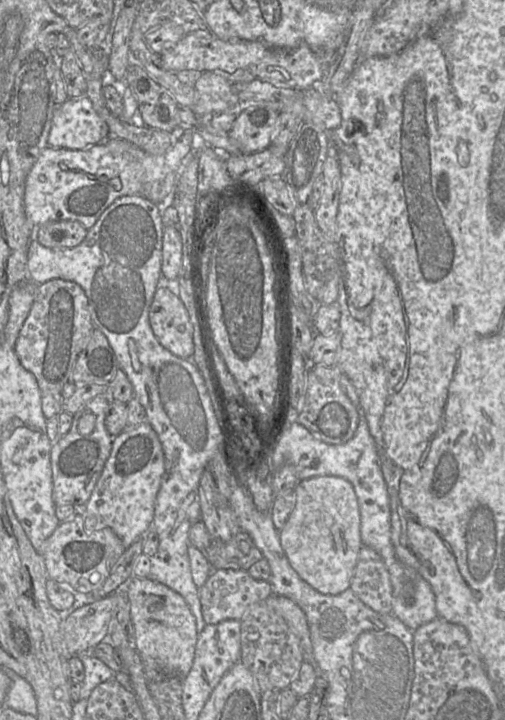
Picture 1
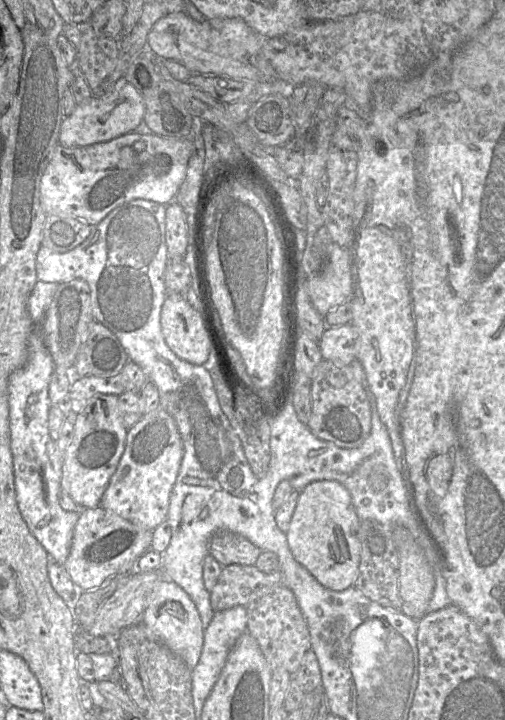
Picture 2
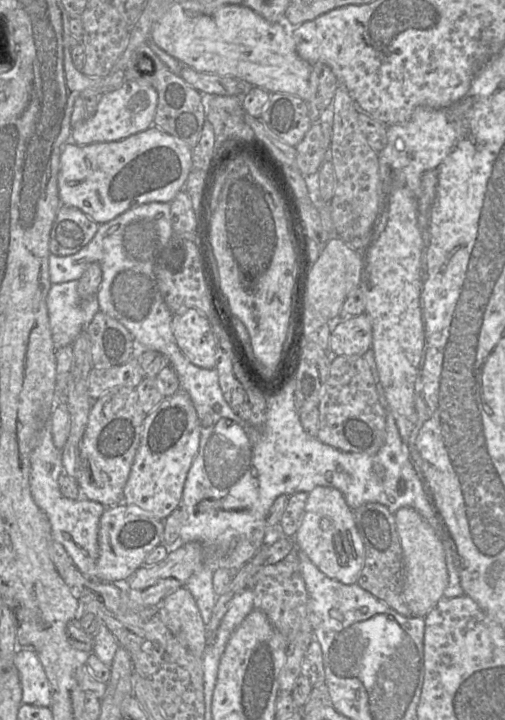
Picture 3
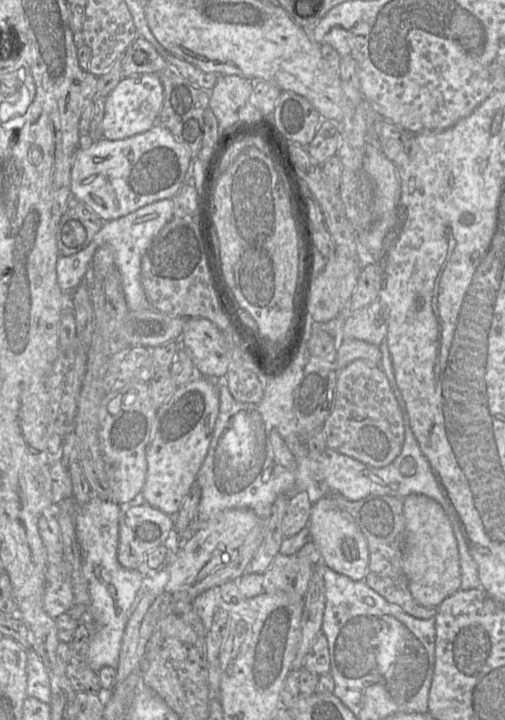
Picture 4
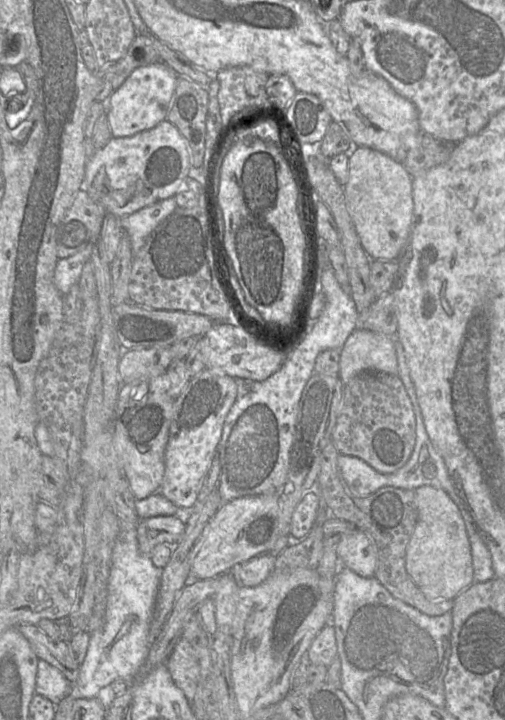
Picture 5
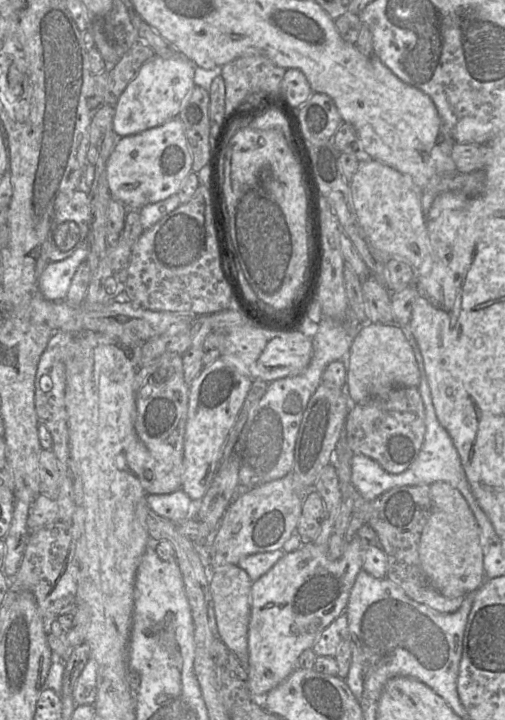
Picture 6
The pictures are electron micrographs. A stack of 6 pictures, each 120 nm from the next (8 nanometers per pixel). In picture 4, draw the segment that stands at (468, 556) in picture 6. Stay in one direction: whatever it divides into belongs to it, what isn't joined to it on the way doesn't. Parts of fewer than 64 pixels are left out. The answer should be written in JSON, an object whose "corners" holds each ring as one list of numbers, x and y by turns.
{"corners":[[422,494,403,499,403,514,406,528,403,571,409,590,418,604,438,608,444,599,460,589,460,548,466,546,460,520,454,524,439,502]]}

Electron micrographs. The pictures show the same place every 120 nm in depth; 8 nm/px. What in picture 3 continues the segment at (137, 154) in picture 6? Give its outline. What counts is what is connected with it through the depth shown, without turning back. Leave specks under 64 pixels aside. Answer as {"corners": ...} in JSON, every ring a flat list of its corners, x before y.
{"corners":[[154,125,120,141,88,145,69,141,60,154,59,198,62,205,78,208,96,223,104,224,133,206,151,202,171,203,178,192,184,189,191,166,192,148]]}

